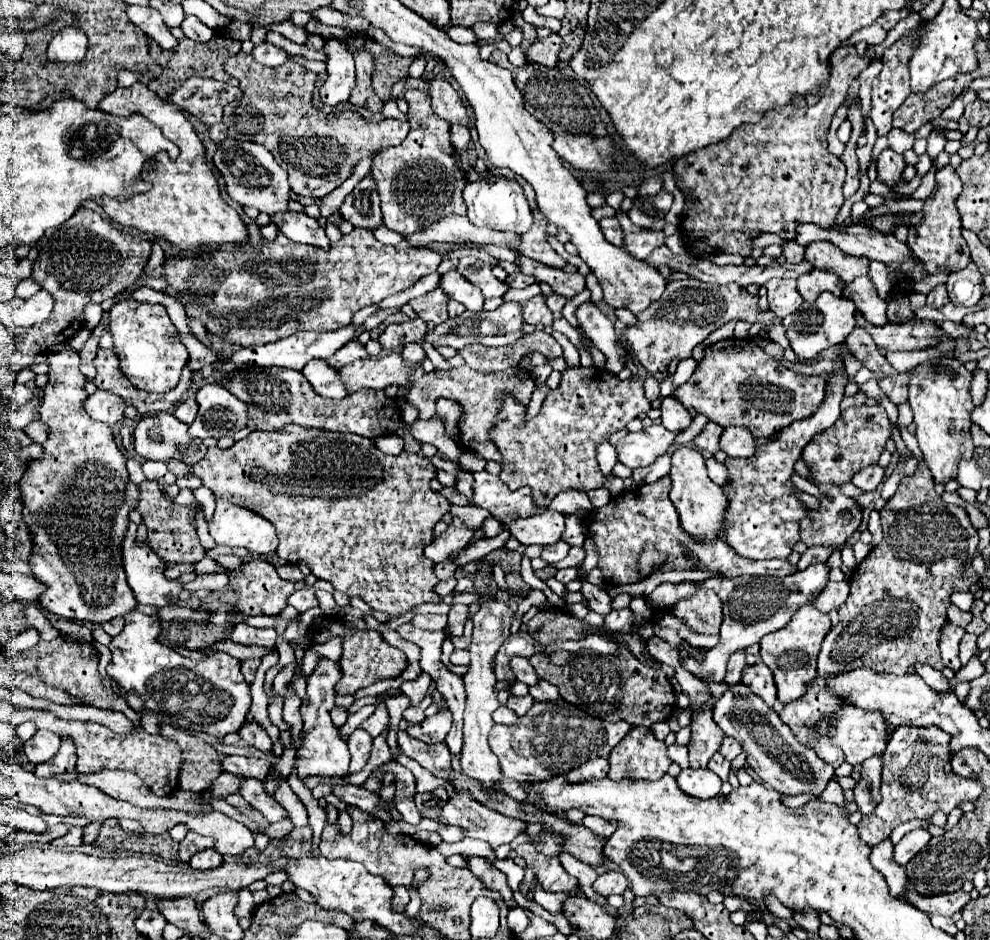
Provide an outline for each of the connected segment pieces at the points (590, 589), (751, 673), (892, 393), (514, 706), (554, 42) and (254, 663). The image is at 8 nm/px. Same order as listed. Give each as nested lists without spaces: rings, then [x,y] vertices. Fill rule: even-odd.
[[[581,565],[577,567],[577,579],[583,583],[583,585],[581,585],[581,593],[583,593],[585,599],[589,601],[589,609],[605,617],[605,615],[611,611],[611,597],[609,597],[603,589],[599,589],[597,585],[591,585],[591,583],[587,581],[585,571],[581,569]]]
[[[757,663],[757,665],[749,665],[743,669],[743,679],[741,679],[755,695],[759,695],[769,707],[779,709],[781,703],[775,697],[777,689],[775,689],[775,681],[771,677],[771,669],[767,669],[767,665]]]
[[[913,369],[907,371],[907,373],[897,373],[895,377],[878,380],[881,391],[883,391],[895,405],[907,401],[907,381],[909,381],[911,373],[913,373]]]
[[[525,695],[525,697],[509,697],[507,699],[507,707],[511,709],[511,711],[515,711],[519,717],[527,711],[527,709],[531,709],[531,703],[533,703],[533,699],[529,697],[529,695]]]
[[[551,33],[547,39],[537,39],[529,51],[525,53],[525,61],[529,65],[545,65],[553,67],[557,63],[557,55],[561,51],[561,37],[557,33]]]
[[[255,657],[255,659],[245,659],[245,661],[241,661],[241,671],[243,671],[243,675],[245,675],[245,681],[251,685],[253,683],[253,679],[255,679],[255,671],[257,671],[257,667],[261,665],[261,657]]]

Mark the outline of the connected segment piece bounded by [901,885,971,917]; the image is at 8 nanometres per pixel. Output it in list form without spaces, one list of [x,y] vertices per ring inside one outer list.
[[[907,885],[907,893],[903,893],[901,899],[905,899],[907,903],[915,905],[917,909],[921,909],[929,915],[935,913],[935,915],[953,917],[955,913],[959,913],[963,909],[963,905],[967,905],[967,901],[971,897],[969,897],[969,893],[965,893],[961,889],[955,893],[941,893],[941,895],[933,895],[933,897],[923,897],[915,889],[911,889],[911,885]]]

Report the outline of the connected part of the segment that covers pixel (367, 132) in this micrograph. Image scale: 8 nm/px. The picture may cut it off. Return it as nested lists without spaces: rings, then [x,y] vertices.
[[[237,53],[229,57],[225,71],[235,79],[239,79],[239,89],[243,93],[239,99],[231,101],[231,105],[227,105],[225,109],[223,123],[227,125],[227,135],[231,139],[253,141],[267,147],[273,153],[275,161],[287,171],[291,189],[297,195],[323,199],[351,175],[359,159],[363,159],[365,155],[371,155],[377,149],[385,149],[387,145],[399,145],[407,137],[407,131],[409,131],[407,121],[399,121],[399,119],[365,121],[355,111],[341,111],[333,115],[325,115],[317,111],[315,107],[311,107],[311,87],[315,87],[315,73],[303,69],[293,61],[287,61],[281,67],[265,67],[265,65],[259,65],[251,55]]]

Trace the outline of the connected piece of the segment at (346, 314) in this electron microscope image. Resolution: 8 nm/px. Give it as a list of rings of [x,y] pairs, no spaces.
[[[359,227],[333,243],[327,253],[319,247],[287,241],[287,237],[279,233],[273,241],[263,239],[259,251],[247,251],[247,247],[233,247],[195,253],[195,257],[171,257],[163,263],[163,279],[167,281],[167,287],[163,287],[161,291],[171,297],[211,297],[179,301],[183,303],[185,313],[193,319],[199,319],[209,333],[221,337],[227,343],[249,347],[275,343],[299,331],[335,331],[347,327],[353,313],[371,303],[381,303],[389,295],[413,287],[415,281],[437,271],[441,261],[443,257],[429,247],[407,245],[407,249],[397,249],[393,245],[379,243],[369,229]]]

